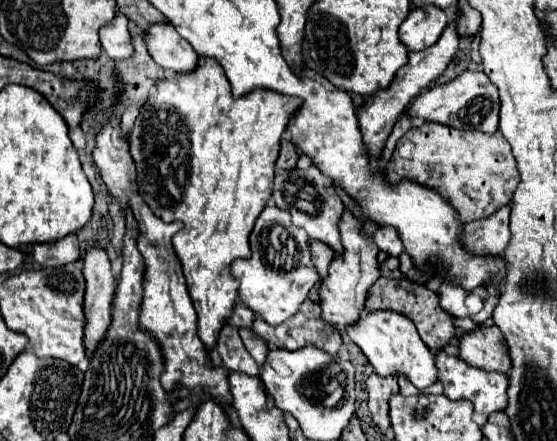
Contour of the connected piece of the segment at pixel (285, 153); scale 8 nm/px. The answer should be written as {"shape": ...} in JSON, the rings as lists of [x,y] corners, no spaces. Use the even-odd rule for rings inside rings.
{"shape":[[[283,140],[283,142],[281,142],[281,152],[279,152],[279,158],[277,158],[277,168],[281,168],[281,170],[295,168],[297,158],[299,158],[299,154],[297,154],[295,146],[293,146],[291,142]]]}

